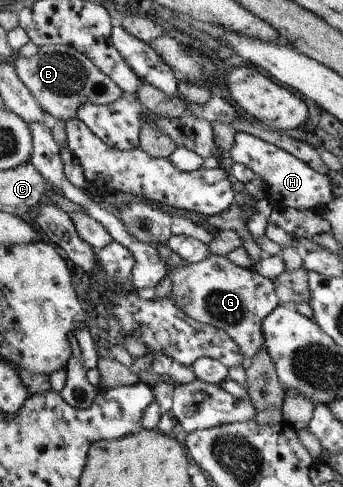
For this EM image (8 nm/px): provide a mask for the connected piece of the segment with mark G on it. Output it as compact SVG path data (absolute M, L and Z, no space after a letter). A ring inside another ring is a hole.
M212 254L194 264L167 266L167 271L173 284L173 302L189 317L193 317L193 321L201 321L223 329L241 347L241 353L244 354L248 366L265 343L263 320L281 305L276 294L275 282L259 275L250 266L239 267L231 263L226 256Z

